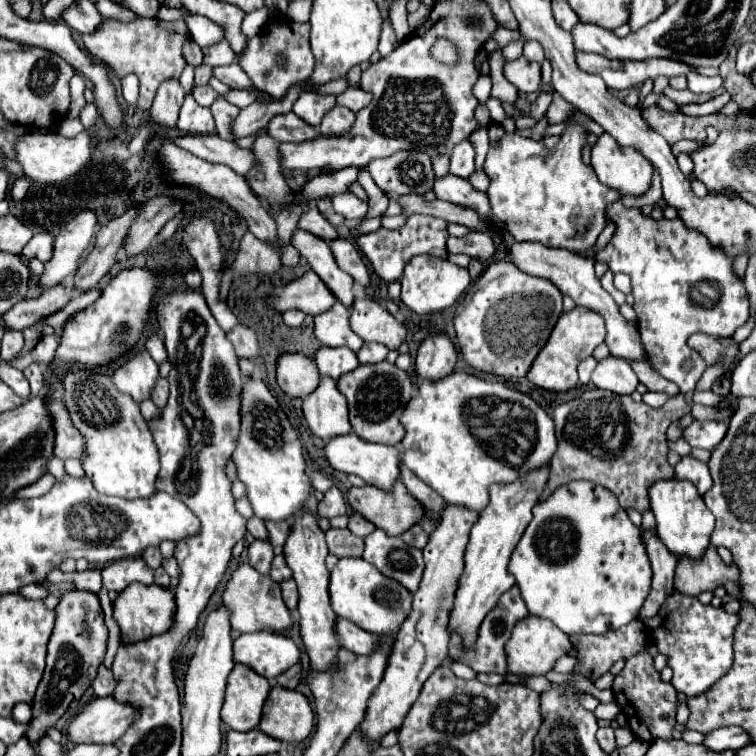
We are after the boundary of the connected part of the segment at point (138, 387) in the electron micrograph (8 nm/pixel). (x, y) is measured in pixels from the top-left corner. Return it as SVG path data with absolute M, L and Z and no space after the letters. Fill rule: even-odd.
M136 348L136 352L114 370L112 380L120 392L126 392L140 402L150 398L150 390L158 380L158 364L144 348Z

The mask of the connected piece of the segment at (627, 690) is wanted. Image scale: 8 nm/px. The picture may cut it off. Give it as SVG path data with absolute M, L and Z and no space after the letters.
M642 652L632 658L628 658L624 670L614 678L614 698L626 716L632 732L646 740L652 742L656 738L670 740L672 738L672 726L676 724L676 690L672 684L660 680L660 672L654 670L652 656Z

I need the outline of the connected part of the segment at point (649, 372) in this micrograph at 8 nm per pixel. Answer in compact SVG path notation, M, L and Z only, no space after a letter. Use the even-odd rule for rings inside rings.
M632 362L632 370L636 372L638 380L650 390L650 392L666 392L668 396L676 396L678 388L670 380L662 378L648 362Z

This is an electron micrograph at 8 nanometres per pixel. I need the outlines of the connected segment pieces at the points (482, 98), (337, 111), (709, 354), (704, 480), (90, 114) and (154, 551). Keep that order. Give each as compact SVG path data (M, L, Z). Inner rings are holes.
M480 76L478 78L478 84L474 84L474 88L472 88L472 94L476 96L476 100L482 104L482 102L486 102L488 100L488 96L490 96L490 78L486 78L486 76Z
M336 104L332 110L328 110L328 114L324 114L324 120L320 124L320 132L324 136L334 136L334 134L342 134L346 130L350 130L350 126L354 124L356 114L340 104Z
M696 332L688 338L688 346L696 352L700 352L700 356L704 356L708 366L714 366L722 360L724 372L730 372L736 364L736 356L740 350L740 344L734 338L716 338L716 336L708 336L702 332Z
M690 454L682 456L676 464L676 476L682 480L690 480L700 494L706 494L712 488L712 476L708 472L708 466Z
M88 104L88 106L82 110L82 114L80 114L80 122L84 124L84 128L94 126L96 118L98 118L98 114L96 114L96 106L94 106L94 104Z
M146 548L146 550L142 552L142 558L146 560L146 564L148 564L152 570L156 570L156 568L162 566L162 554L160 554L158 548Z

